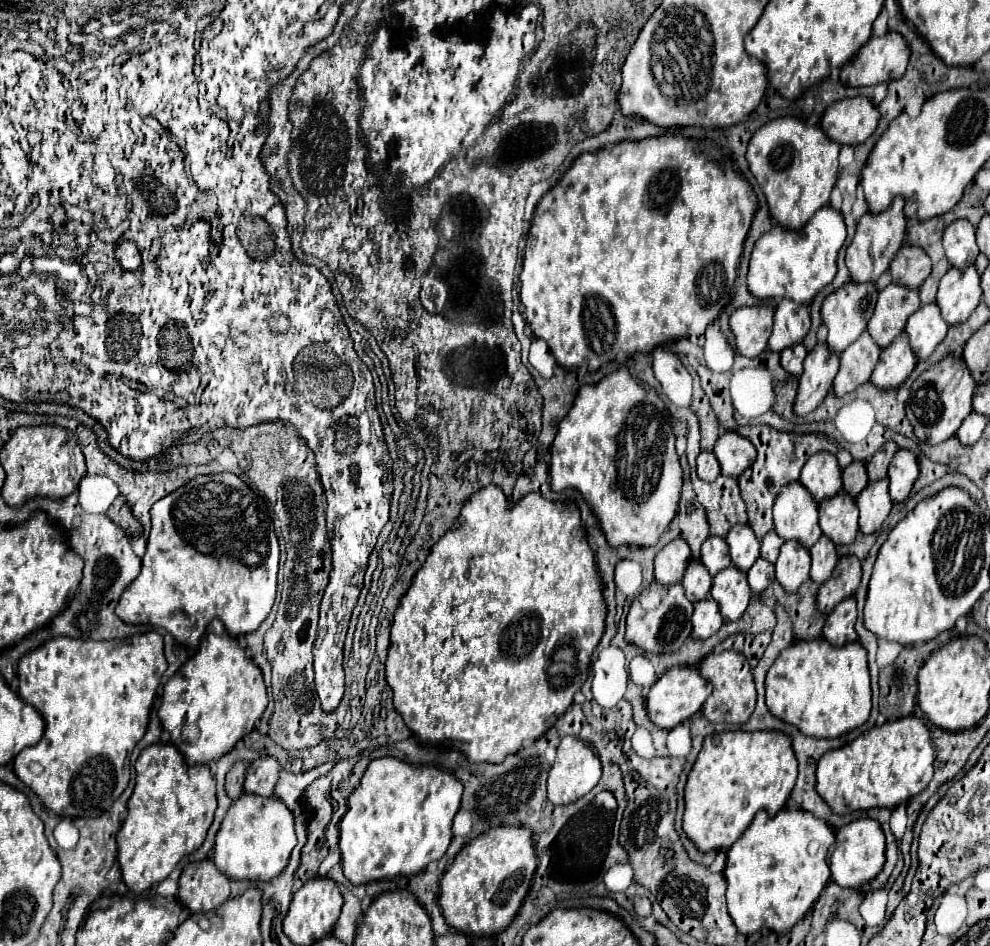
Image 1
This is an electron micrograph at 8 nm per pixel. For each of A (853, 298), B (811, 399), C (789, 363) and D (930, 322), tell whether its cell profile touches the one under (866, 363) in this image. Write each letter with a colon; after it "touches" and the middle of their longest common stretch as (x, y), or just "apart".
A: touches (853, 342)
B: touches (836, 373)
C: apart
D: apart

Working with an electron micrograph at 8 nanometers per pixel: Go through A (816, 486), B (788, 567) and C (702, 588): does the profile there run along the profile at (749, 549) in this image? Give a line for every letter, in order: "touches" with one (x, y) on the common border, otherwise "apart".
A: apart
B: apart
C: apart

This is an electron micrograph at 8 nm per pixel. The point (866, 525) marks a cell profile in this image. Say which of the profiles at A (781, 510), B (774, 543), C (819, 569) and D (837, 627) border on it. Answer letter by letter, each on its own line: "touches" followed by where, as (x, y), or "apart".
A: apart
B: apart
C: apart
D: apart

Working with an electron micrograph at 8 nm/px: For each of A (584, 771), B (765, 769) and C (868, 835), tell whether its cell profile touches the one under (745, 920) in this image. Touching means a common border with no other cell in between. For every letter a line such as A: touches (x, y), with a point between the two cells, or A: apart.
A: apart
B: touches (753, 820)
C: touches (828, 854)

